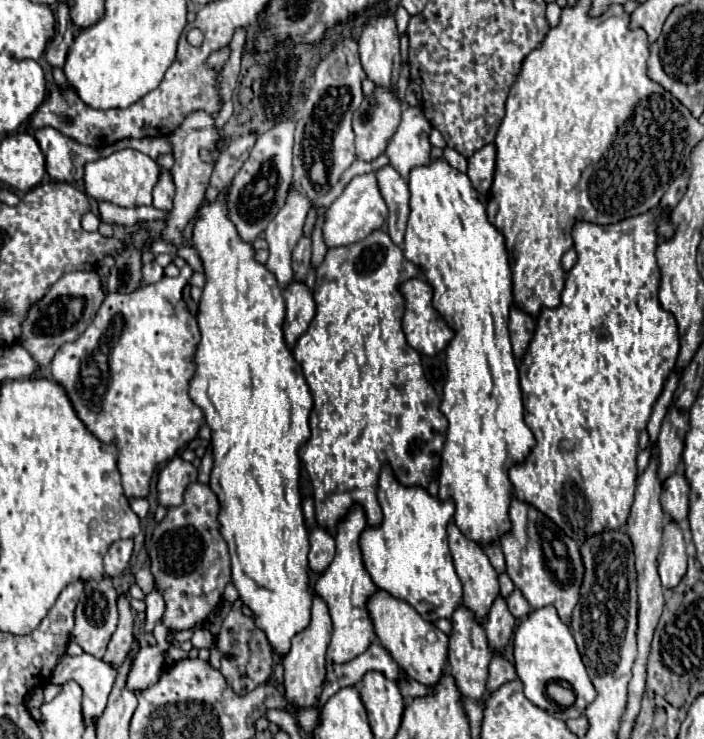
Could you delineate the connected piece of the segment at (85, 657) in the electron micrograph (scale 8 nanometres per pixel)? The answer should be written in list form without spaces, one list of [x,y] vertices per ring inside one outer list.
[[[82,653],[80,657],[64,655],[52,673],[52,683],[62,685],[72,679],[82,687],[84,721],[90,723],[98,719],[102,709],[106,707],[116,675],[118,675],[116,665],[106,663],[94,655],[88,655],[88,653]]]

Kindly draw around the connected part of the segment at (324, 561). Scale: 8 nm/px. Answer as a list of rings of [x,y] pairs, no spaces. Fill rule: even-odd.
[[[316,525],[310,531],[310,553],[308,553],[308,565],[312,571],[322,573],[330,561],[334,559],[334,537],[328,533],[328,529]]]

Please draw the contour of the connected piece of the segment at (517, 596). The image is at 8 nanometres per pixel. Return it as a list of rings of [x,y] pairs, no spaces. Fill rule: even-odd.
[[[514,589],[506,601],[508,601],[510,613],[512,613],[516,619],[522,619],[522,617],[526,617],[526,613],[532,611],[530,603],[524,599],[524,595],[522,595],[518,589]]]

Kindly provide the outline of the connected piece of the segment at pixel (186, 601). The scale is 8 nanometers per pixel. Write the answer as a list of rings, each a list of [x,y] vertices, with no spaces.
[[[190,483],[184,493],[184,503],[168,509],[162,523],[156,525],[148,555],[152,559],[152,575],[162,589],[166,611],[164,625],[168,629],[190,629],[196,623],[206,623],[206,617],[222,601],[224,587],[230,577],[230,555],[218,523],[220,503],[214,491],[202,483]]]

